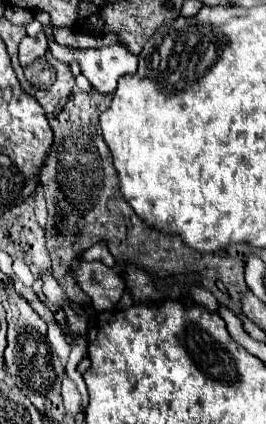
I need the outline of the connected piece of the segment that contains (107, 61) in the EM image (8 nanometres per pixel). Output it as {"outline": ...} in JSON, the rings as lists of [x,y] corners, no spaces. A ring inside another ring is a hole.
{"outline":[[[48,39],[48,49],[54,59],[70,65],[78,63],[82,75],[90,81],[92,89],[100,95],[110,95],[122,75],[130,75],[138,67],[138,57],[134,57],[122,45],[100,47],[100,49],[74,49]]]}

